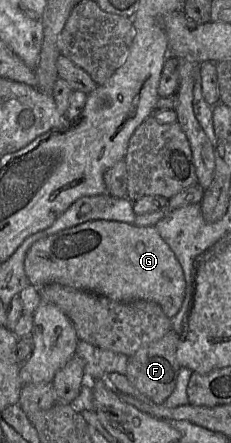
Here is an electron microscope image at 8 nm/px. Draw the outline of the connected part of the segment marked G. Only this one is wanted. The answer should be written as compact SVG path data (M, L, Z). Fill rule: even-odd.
M88 221L36 241L26 254L24 270L30 283L37 288L55 283L93 292L118 302L152 301L160 305L169 318L173 318L180 310L186 289L183 269L156 227L137 227L119 221Z

